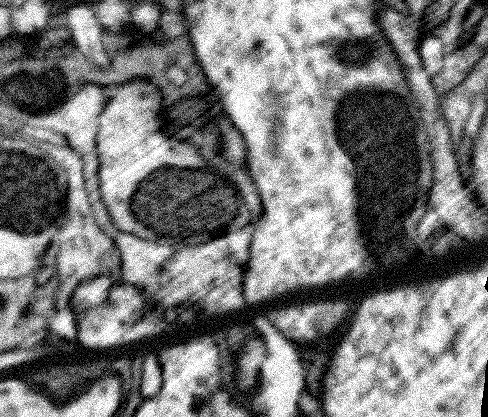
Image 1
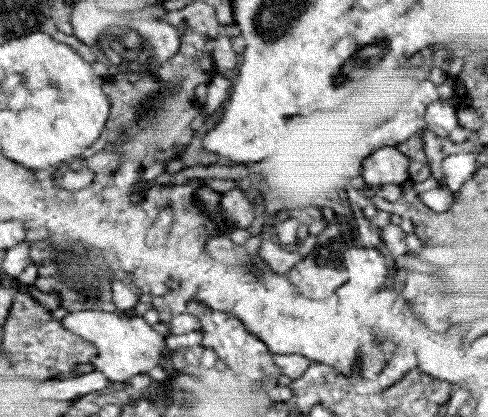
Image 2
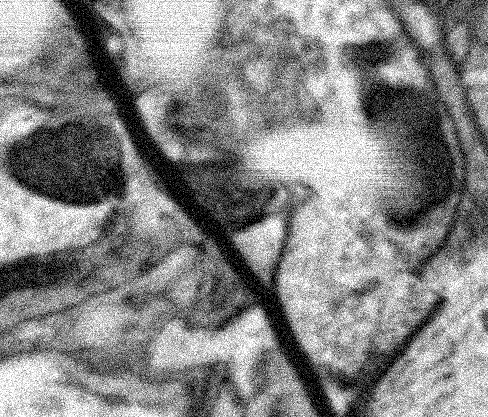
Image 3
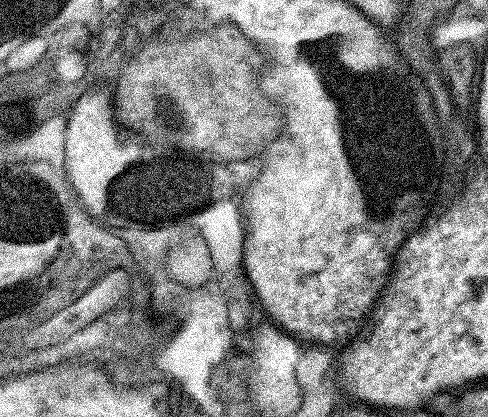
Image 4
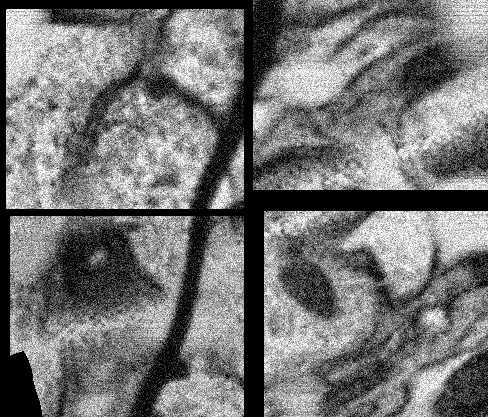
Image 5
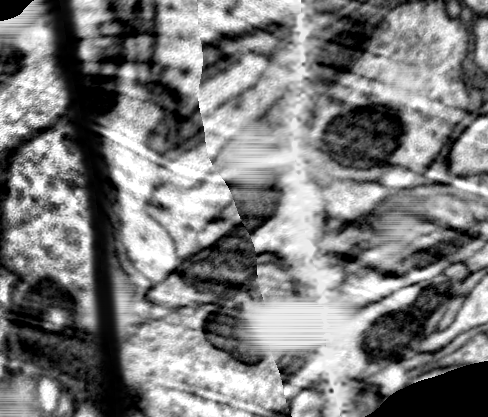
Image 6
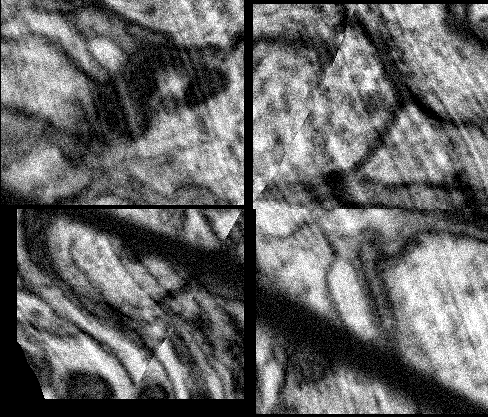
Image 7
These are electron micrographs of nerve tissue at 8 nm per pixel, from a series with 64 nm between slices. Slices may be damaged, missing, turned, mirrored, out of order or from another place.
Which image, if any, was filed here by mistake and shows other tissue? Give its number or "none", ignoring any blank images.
2

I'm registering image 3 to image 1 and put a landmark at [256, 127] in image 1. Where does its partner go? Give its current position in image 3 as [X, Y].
[264, 89]

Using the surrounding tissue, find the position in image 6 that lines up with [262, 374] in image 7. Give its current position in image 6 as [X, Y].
[395, 188]

